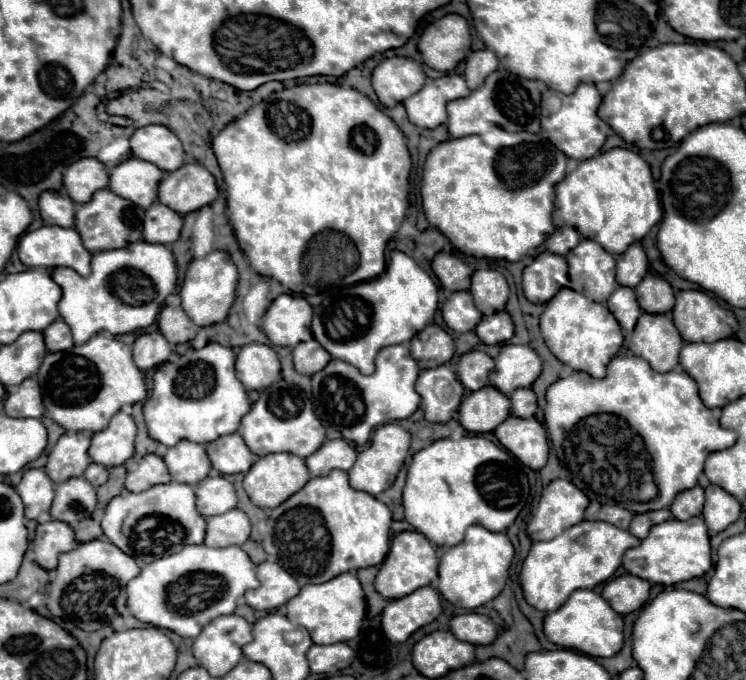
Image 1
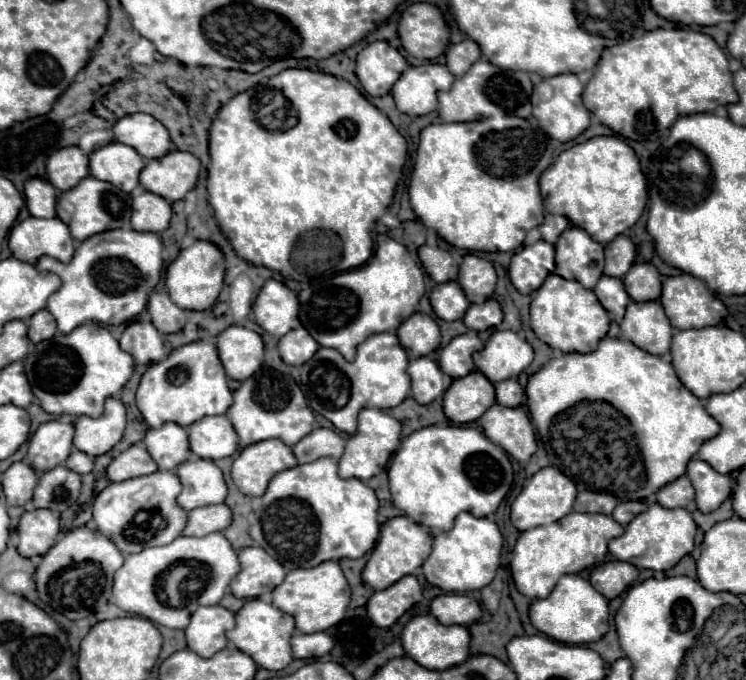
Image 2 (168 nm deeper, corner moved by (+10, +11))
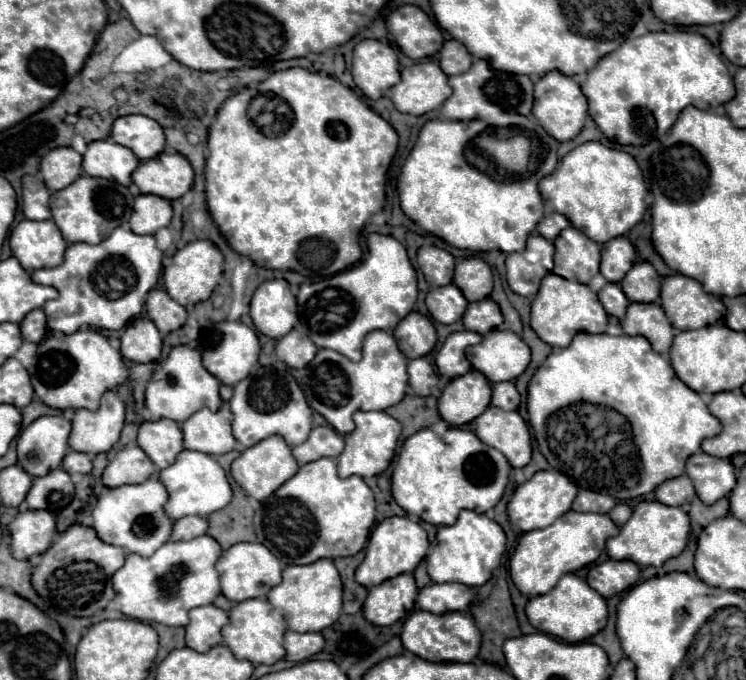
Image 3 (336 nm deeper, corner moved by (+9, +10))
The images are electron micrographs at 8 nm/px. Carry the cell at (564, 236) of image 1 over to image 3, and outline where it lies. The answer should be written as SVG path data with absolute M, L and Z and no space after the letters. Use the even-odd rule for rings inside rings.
M547 214L545 218L541 218L541 222L537 224L537 232L547 238L547 240L555 240L559 236L561 230L565 230L569 226L569 220L563 214Z

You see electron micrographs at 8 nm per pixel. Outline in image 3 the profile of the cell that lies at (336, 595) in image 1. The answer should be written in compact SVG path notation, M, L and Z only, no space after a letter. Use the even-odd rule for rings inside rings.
M329 558L311 562L307 566L287 566L283 570L283 582L273 586L267 594L267 600L283 614L287 628L293 632L321 632L337 622L341 614L341 578Z

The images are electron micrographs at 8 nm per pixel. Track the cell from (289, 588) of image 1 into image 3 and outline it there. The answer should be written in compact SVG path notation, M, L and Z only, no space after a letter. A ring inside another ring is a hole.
M257 542L233 544L229 550L221 554L215 568L221 576L221 594L231 602L243 602L249 598L265 598L267 590L271 590L271 586L277 586L281 582L279 560L263 544L257 544Z

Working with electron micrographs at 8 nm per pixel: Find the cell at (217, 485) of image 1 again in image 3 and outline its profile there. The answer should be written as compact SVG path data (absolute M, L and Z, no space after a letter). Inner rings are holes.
M181 450L177 460L159 472L159 482L169 492L169 500L165 504L165 514L171 520L179 520L189 514L205 518L221 508L225 508L233 496L225 470L219 466L219 462L213 456L195 452L195 450Z

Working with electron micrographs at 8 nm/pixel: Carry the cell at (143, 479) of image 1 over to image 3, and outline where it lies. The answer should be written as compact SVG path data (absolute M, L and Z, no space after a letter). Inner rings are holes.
M123 448L117 452L115 460L103 472L101 482L107 488L119 488L125 484L141 484L155 474L155 464L143 454L141 448Z

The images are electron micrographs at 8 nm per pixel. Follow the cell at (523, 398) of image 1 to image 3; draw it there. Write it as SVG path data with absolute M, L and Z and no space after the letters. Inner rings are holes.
M497 382L497 384L493 384L493 396L491 396L493 406L499 406L503 410L517 410L519 400L521 400L521 396L519 396L513 382Z

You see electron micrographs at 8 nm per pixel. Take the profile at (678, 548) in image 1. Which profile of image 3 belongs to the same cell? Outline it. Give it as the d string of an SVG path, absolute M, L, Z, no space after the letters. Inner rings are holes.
M643 500L633 508L631 518L621 526L619 534L607 540L607 554L615 560L631 560L639 566L661 566L671 556L683 552L689 536L689 516L683 508L663 506L661 502Z

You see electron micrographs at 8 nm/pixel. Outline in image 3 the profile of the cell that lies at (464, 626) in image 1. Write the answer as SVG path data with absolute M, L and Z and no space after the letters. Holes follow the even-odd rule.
M443 582L443 584L429 584L419 590L417 604L421 610L443 614L447 610L467 610L473 600L473 594L467 586L459 582Z

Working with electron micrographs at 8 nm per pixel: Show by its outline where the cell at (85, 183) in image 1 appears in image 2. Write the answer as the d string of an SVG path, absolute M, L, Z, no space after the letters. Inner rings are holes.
M64 147L58 153L50 155L46 163L50 183L60 189L68 191L76 187L88 175L88 153L78 147Z

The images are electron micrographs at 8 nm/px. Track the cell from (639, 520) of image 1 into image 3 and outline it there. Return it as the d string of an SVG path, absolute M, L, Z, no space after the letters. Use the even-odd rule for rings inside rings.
M617 504L611 512L609 512L609 518L617 524L617 526L623 526L623 522L627 522L627 518L631 516L631 508L627 504Z

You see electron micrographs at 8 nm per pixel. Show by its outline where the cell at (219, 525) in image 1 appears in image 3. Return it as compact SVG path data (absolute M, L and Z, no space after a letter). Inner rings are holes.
M183 516L173 522L173 532L171 538L173 542L177 540L191 540L197 536L203 536L207 532L207 520L199 516Z

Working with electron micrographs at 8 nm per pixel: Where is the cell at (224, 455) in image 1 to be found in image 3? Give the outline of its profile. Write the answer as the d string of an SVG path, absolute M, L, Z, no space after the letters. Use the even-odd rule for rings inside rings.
M227 402L217 412L207 408L195 412L183 422L181 430L183 446L187 450L219 456L235 448L235 438L231 434L231 410Z

